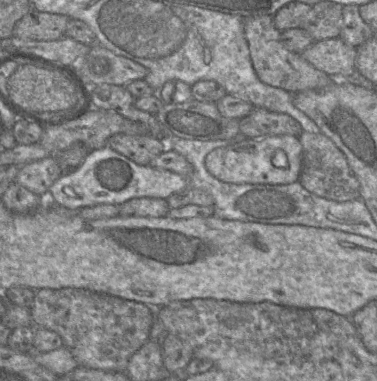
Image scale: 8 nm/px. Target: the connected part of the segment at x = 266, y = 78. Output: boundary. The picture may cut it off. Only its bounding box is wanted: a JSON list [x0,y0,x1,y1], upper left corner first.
[243,16,333,94]

